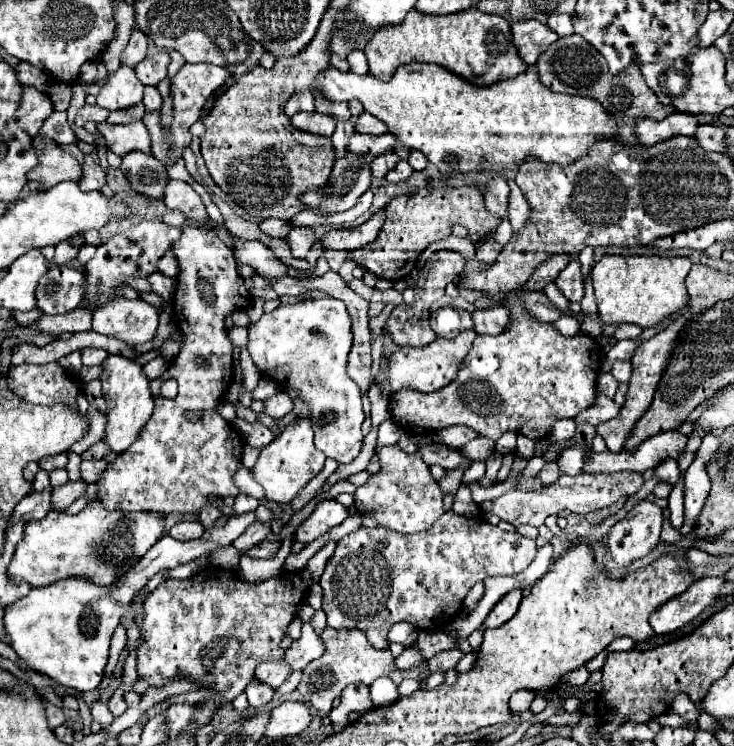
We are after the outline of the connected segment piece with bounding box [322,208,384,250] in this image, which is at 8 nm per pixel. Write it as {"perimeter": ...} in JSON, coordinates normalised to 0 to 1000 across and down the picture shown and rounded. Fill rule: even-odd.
{"perimeter":[[[523,279],[515,282],[501,298],[485,303],[485,306],[463,306],[463,308],[450,308],[447,314],[439,316],[441,332],[455,332],[455,335],[485,335],[499,330],[501,324],[510,324],[515,316],[518,306],[523,300]]]}

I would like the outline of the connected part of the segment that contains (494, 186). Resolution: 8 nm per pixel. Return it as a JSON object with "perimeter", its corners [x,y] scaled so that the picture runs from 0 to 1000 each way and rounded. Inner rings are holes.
{"perimeter":[[[676,236],[665,244],[662,249],[662,257],[659,257],[659,271],[662,271],[662,279],[681,290],[681,292],[689,292],[689,279],[692,279],[692,247],[684,236]]]}

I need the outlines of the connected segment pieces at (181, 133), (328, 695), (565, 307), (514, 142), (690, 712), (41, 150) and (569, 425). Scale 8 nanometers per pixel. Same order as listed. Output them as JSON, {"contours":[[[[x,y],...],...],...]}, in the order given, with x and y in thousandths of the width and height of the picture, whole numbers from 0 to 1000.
{"contours":[[[[253,86],[251,91],[245,91],[240,97],[240,102],[232,105],[232,115],[229,115],[229,123],[232,123],[232,131],[234,131],[234,164],[232,164],[232,180],[226,182],[226,174],[221,169],[221,153],[218,147],[210,147],[210,150],[199,150],[193,164],[199,166],[202,177],[204,177],[204,185],[207,185],[207,209],[215,212],[223,223],[234,223],[240,220],[251,201],[256,198],[259,193],[259,169],[272,158],[272,150],[275,150],[275,142],[281,139],[283,129],[297,118],[302,115],[308,107],[311,107],[313,97],[311,94],[302,94],[302,88],[292,88],[292,86]]],[[[441,842],[439,858],[444,863],[441,879],[436,879],[433,885],[422,887],[414,895],[411,914],[406,917],[406,928],[411,930],[411,936],[436,954],[450,954],[455,936],[460,936],[463,928],[474,917],[490,914],[490,917],[504,920],[512,909],[529,906],[534,898],[540,898],[537,879],[531,877],[531,871],[529,869],[526,871],[512,871],[490,845],[460,847],[455,842]]],[[[747,381],[747,383],[741,386],[741,394],[749,399],[749,405],[752,405],[760,416],[774,418],[774,422],[777,421],[775,403],[771,402],[767,394],[757,386],[757,381]]],[[[548,86],[531,107],[515,107],[507,99],[482,99],[480,94],[463,97],[455,88],[436,94],[422,118],[436,123],[452,137],[490,134],[496,147],[526,164],[529,174],[553,196],[572,201],[602,233],[665,228],[684,231],[706,223],[719,209],[733,209],[738,217],[749,220],[777,220],[796,209],[812,188],[828,188],[839,182],[839,166],[828,158],[826,147],[809,131],[777,129],[747,121],[728,88],[703,105],[681,107],[670,115],[649,115],[640,107],[597,88],[597,86]]],[[[924,930],[921,936],[918,936],[918,941],[916,941],[916,952],[918,954],[924,954],[926,960],[932,960],[937,968],[943,968],[943,965],[948,965],[951,962],[951,952],[948,952],[948,944],[937,936],[937,930]]],[[[49,182],[46,196],[52,201],[52,220],[35,233],[38,241],[57,244],[57,255],[65,255],[87,241],[109,241],[109,217],[87,196],[76,193],[65,182]]],[[[766,560],[752,571],[749,587],[752,590],[774,590],[779,587],[785,579],[785,563],[782,560]]]]}

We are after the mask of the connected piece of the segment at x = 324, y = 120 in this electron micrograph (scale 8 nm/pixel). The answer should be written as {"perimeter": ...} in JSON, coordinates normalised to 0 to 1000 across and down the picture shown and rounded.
{"perimeter":[[[406,150],[398,155],[398,166],[409,174],[436,180],[436,182],[452,182],[455,177],[455,158],[436,153],[436,150]]]}

